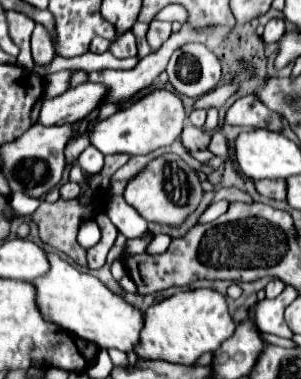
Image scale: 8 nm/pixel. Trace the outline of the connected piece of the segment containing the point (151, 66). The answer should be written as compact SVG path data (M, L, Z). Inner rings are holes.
M184 22L182 28L180 28L178 32L174 32L174 34L172 34L172 36L170 36L156 52L144 56L132 70L102 70L102 72L92 72L92 74L90 74L90 82L106 84L106 96L104 96L104 102L118 104L118 102L122 102L122 100L130 100L138 90L150 86L150 84L158 78L158 74L166 68L166 64L168 64L168 60L170 60L170 56L172 56L172 52L174 52L176 48L180 48L184 42L190 42L190 40L202 42L212 30L214 30L214 26L212 26L212 28L192 28L188 22Z

